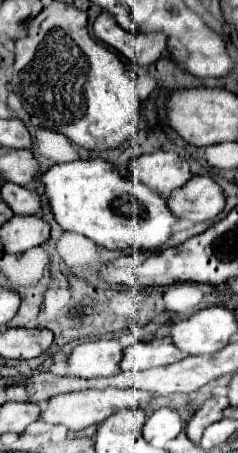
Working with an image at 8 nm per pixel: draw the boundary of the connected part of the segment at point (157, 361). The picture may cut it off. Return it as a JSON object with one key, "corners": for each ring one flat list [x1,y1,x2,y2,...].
{"corners":[[137,343,125,349,121,367,123,371,143,371,149,367,159,367,159,365,171,365,185,359,181,351,173,343]]}

